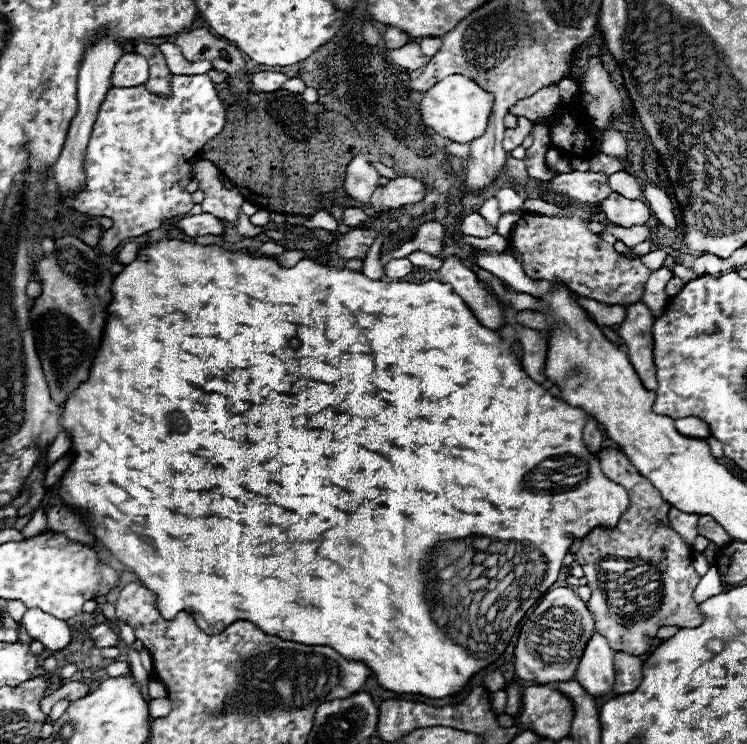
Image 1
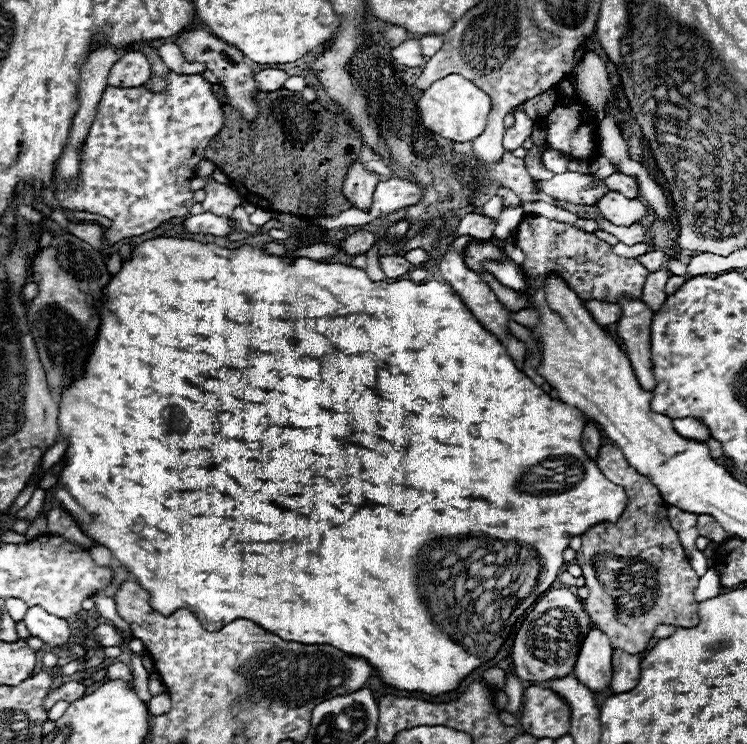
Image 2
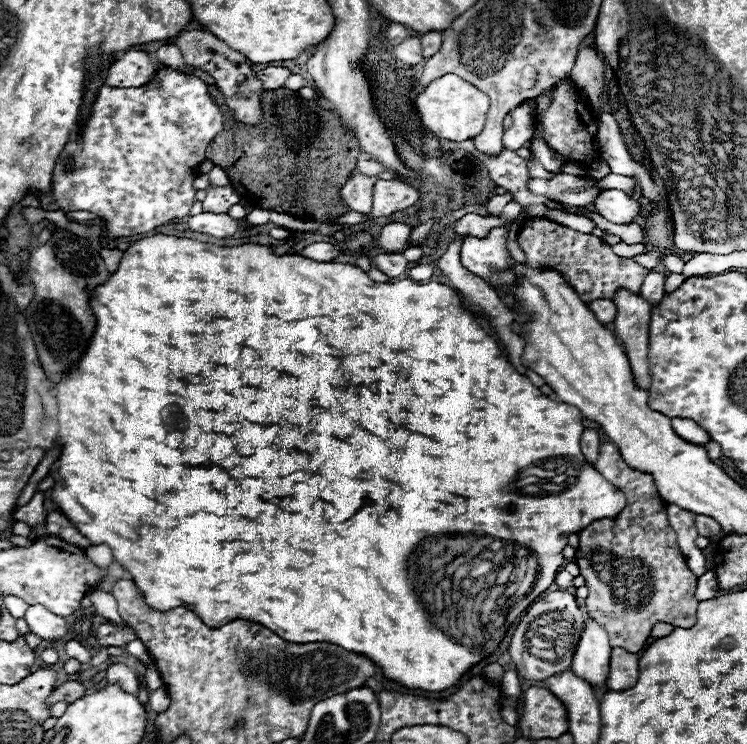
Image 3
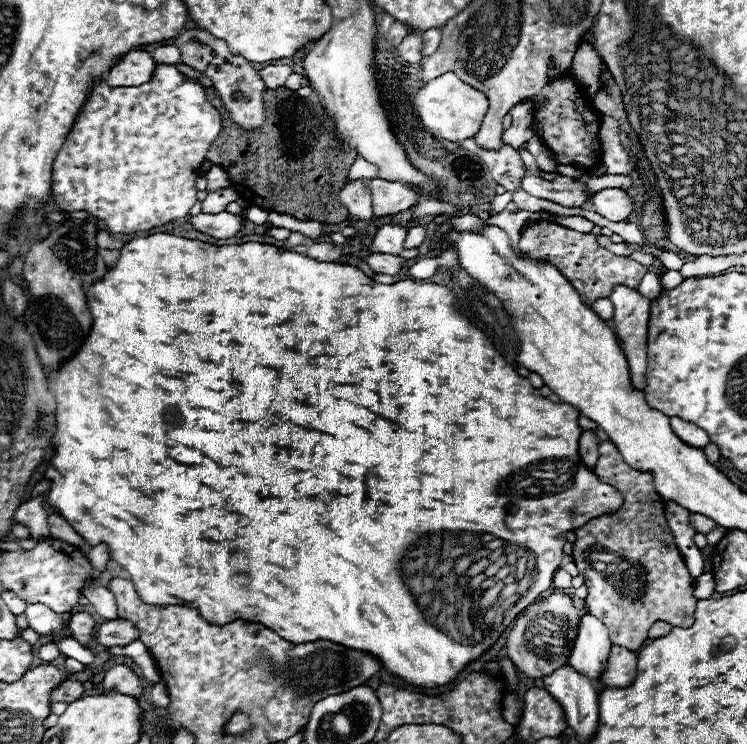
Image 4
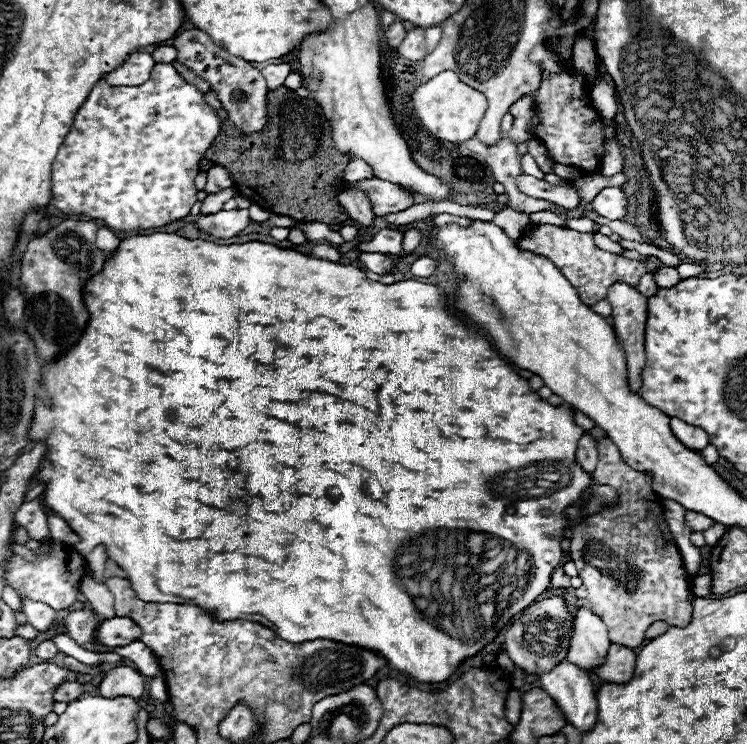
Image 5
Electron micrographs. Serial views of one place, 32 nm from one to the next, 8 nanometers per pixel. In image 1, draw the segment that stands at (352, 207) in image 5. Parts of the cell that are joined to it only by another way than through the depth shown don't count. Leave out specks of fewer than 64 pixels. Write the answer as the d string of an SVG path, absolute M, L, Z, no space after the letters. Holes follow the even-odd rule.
M358 154L350 164L344 180L344 192L360 202L360 204L370 204L370 196L376 190L380 174L368 164L364 154Z

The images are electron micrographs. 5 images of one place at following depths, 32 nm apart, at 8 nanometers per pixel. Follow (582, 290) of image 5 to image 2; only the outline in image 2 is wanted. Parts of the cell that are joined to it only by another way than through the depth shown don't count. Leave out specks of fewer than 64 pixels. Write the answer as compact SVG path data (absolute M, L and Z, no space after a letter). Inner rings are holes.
M524 216L516 228L516 246L524 252L524 270L532 274L556 272L582 300L608 300L618 302L622 294L632 298L642 296L642 286L650 270L646 270L634 258L622 258L612 252L612 246L602 242L590 232L582 232L570 224L540 218Z

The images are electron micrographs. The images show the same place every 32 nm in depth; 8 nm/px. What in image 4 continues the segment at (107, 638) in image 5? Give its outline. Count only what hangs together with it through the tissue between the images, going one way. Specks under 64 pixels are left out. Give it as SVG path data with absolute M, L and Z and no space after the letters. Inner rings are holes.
M124 618L106 620L104 624L100 624L100 628L96 632L96 638L106 648L126 646L126 644L140 638L140 630L130 620L124 620Z

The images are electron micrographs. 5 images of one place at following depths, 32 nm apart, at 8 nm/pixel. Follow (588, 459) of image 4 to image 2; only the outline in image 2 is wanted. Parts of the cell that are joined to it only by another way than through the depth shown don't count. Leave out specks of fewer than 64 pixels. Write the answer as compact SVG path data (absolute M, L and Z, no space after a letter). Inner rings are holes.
M588 424L588 426L584 428L584 434L582 434L582 448L584 448L584 452L588 454L588 458L596 460L600 446L602 446L600 430L598 430L594 424Z

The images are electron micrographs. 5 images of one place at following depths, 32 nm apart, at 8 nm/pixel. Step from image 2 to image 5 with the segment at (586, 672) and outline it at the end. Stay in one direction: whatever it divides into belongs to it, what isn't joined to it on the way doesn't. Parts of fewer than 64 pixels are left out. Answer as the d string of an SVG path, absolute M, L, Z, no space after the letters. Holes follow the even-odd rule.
M586 606L574 608L574 622L566 656L568 662L576 662L578 666L590 670L604 660L608 646L608 628L604 626L604 622Z

